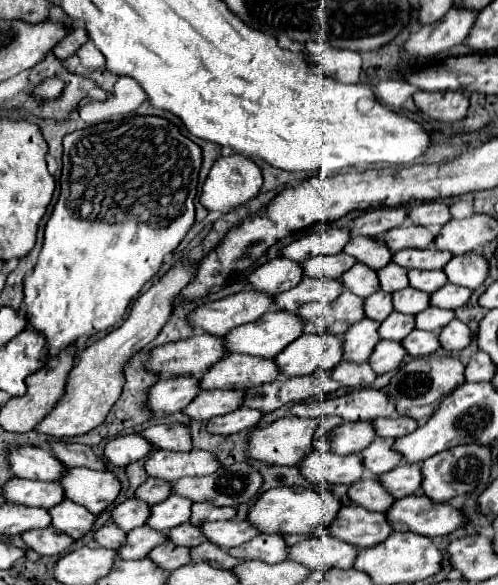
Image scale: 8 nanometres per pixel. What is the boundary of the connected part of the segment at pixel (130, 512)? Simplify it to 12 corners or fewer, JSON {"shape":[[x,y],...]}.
{"shape":[[125,500],[111,510],[111,520],[129,532],[149,518],[149,506]]}

